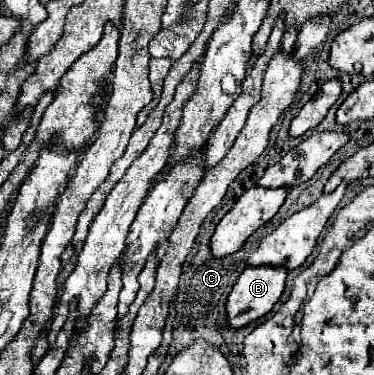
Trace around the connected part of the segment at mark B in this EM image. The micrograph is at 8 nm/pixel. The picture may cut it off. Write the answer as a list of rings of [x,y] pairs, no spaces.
[[[248,266],[236,280],[228,300],[228,326],[244,328],[272,310],[284,292],[286,270],[274,266]]]

